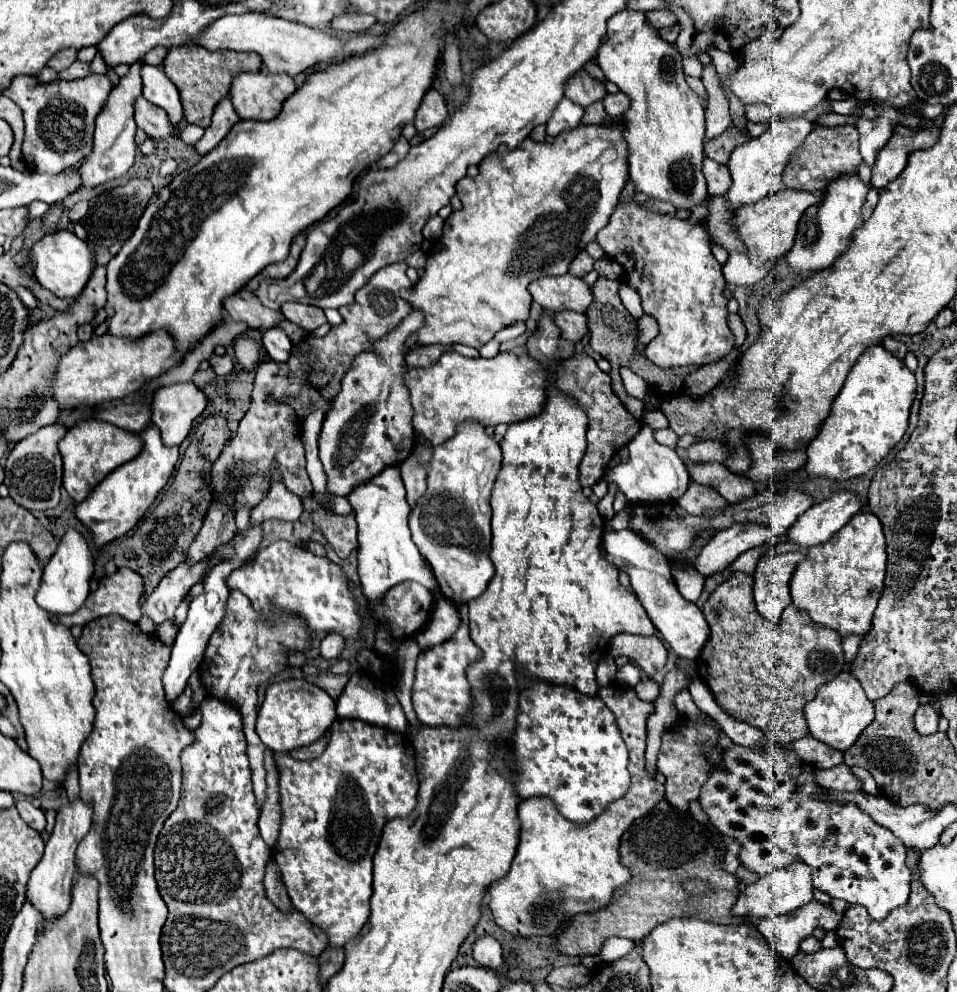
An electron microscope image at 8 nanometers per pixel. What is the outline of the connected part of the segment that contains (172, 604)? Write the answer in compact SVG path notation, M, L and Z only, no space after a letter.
M205 557L199 563L181 563L177 565L177 569L173 569L173 573L167 573L161 583L157 585L157 589L147 597L145 601L145 611L147 615L159 625L163 621L173 619L177 605L185 599L187 591L201 583L205 577L205 571L209 567L209 557Z

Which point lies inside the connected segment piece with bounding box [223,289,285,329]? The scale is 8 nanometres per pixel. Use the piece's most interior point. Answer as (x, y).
(244, 306)

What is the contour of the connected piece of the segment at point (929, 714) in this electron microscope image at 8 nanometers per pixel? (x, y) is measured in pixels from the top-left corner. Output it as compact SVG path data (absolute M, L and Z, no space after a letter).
M925 703L917 709L915 713L915 727L921 735L929 735L929 733L935 733L937 731L937 725L939 725L939 709L931 703Z

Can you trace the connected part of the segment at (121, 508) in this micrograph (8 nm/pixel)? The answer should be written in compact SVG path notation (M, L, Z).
M149 425L139 433L143 439L143 449L141 453L127 461L125 465L117 467L113 473L109 473L91 493L89 497L77 505L75 513L77 517L91 529L95 543L101 547L117 537L123 537L149 509L149 505L155 501L157 493L167 485L177 457L179 457L179 447L167 447L161 441L159 429L155 425Z

